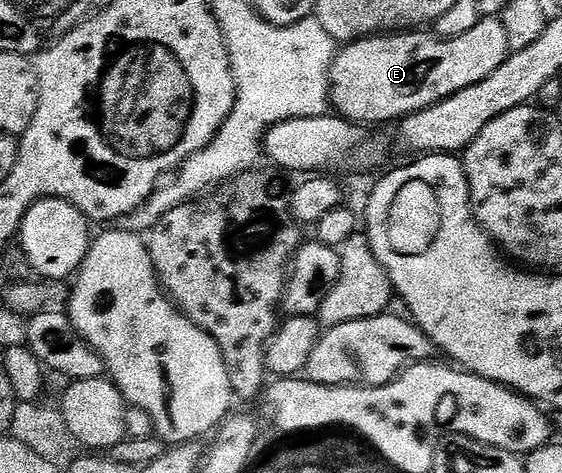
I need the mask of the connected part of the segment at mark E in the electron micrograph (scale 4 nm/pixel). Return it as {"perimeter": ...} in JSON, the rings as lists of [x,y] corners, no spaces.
{"perimeter":[[[481,18],[470,32],[453,38],[438,38],[432,32],[420,33],[424,32],[385,32],[341,45],[328,66],[326,89],[331,109],[339,117],[357,124],[395,123],[454,96],[454,92],[462,92],[462,88],[470,88],[470,84],[478,84],[478,80],[486,80],[486,76],[505,62],[510,53],[506,28],[502,28],[499,18]]]}

